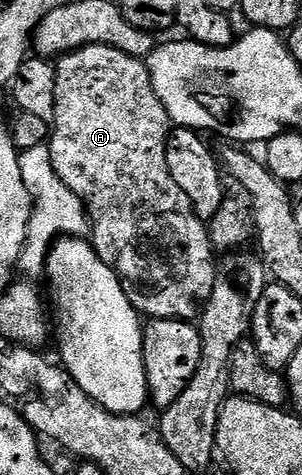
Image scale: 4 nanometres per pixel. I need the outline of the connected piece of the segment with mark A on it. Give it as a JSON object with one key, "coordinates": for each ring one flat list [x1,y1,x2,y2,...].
{"coordinates":[[104,45,82,47,79,51,72,51,69,55,63,55,57,60,56,113,54,114,48,146,52,165,56,169,60,181,64,181,64,185,68,185,68,189,72,189,72,193,76,193,76,197,80,197,80,201,86,205,86,214,90,216,90,231,92,236,94,235,94,239,92,238,94,251,109,267,113,267,118,278,122,280,124,293,130,298,135,309,143,316,150,319,185,319,190,321,199,314,200,308,209,299,214,283,220,277,220,271,216,266,216,259,214,263,216,252,214,246,210,243,210,232,207,224,199,215,194,213,192,201,188,201,188,193,184,193,184,189,180,189,180,185,176,185,176,181,172,181,172,173,168,173,166,140,170,138,171,130,170,118,164,109,164,105,156,97,154,86,150,80,149,66,143,60,133,59,128,53,124,53,120,49,112,49]]}

